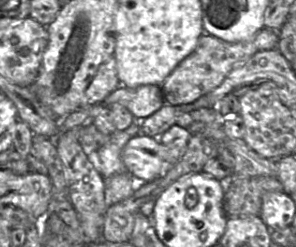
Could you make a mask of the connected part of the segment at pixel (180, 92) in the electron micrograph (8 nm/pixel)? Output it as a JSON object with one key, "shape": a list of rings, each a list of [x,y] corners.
{"shape":[[[263,28],[251,39],[240,42],[226,42],[208,33],[203,33],[195,50],[182,60],[161,85],[164,102],[172,106],[195,102],[218,87],[228,73],[237,65],[248,60],[257,52],[277,49],[278,32]]]}

